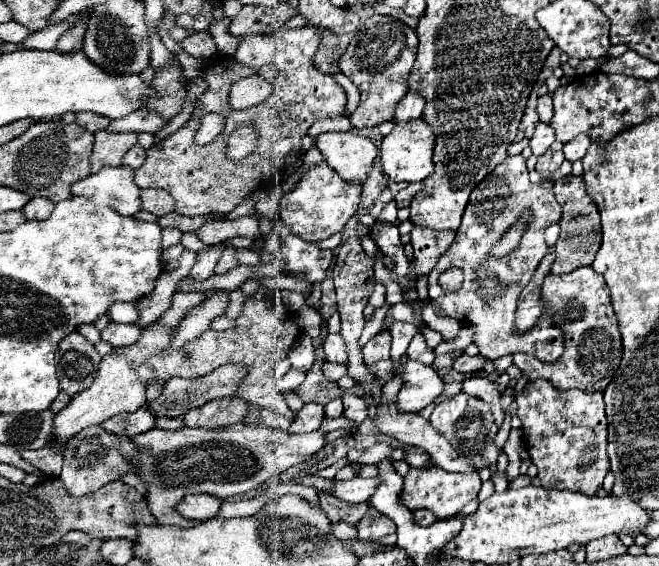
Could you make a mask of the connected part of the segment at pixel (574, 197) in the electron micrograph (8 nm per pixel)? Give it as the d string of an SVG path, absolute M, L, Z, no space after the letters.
M563 177L561 181L555 183L555 197L559 205L563 207L563 217L559 221L561 225L561 235L555 245L555 263L551 273L553 275L563 275L571 273L577 267L587 267L593 263L599 247L601 247L601 219L595 201L587 195L585 183L581 177Z

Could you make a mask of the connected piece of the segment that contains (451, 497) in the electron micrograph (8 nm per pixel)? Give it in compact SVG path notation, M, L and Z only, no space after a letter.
M421 467L411 469L405 477L405 487L401 493L401 501L411 509L429 509L441 519L449 519L455 513L459 513L471 499L477 499L477 493L481 489L479 473L449 473L439 467Z

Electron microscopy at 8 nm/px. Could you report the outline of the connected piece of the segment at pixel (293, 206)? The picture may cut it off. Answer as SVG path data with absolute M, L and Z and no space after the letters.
M317 165L309 169L297 187L283 195L281 201L281 217L291 231L303 241L323 241L335 233L339 233L345 223L357 213L357 201L361 199L361 189L355 185L347 185L331 167Z

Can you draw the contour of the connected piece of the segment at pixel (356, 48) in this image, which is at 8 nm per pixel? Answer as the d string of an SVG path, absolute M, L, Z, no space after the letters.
M371 15L365 25L355 31L343 53L343 61L339 61L339 65L343 65L343 75L347 75L361 91L361 105L351 117L353 127L363 129L393 121L395 107L409 89L409 73L415 63L417 45L417 33L389 15Z

